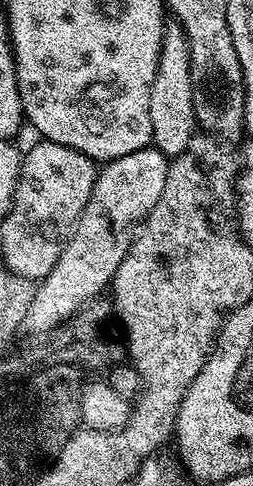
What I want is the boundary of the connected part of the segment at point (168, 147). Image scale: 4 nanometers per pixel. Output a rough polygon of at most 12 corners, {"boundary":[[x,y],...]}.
{"boundary":[[166,27],[151,86],[151,144],[170,158],[198,131],[189,43]]}

